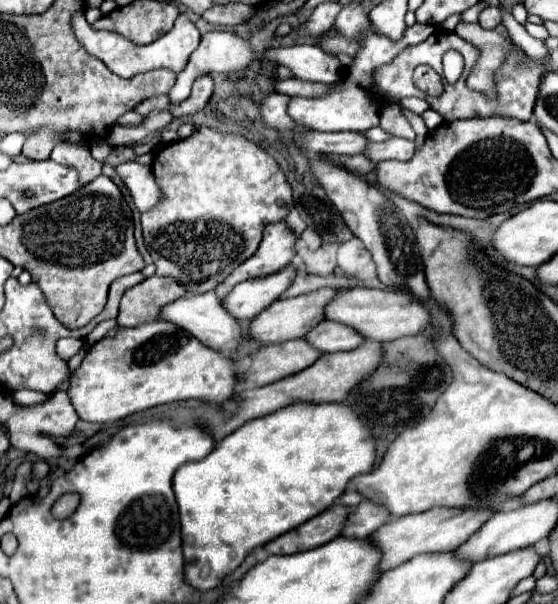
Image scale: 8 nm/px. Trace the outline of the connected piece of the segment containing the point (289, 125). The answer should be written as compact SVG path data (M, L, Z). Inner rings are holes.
M268 94L262 100L262 118L264 118L264 122L270 128L276 128L276 130L288 130L288 132L302 130L302 126L294 124L290 120L290 116L286 114L286 104L288 104L288 96L284 96L284 94Z

